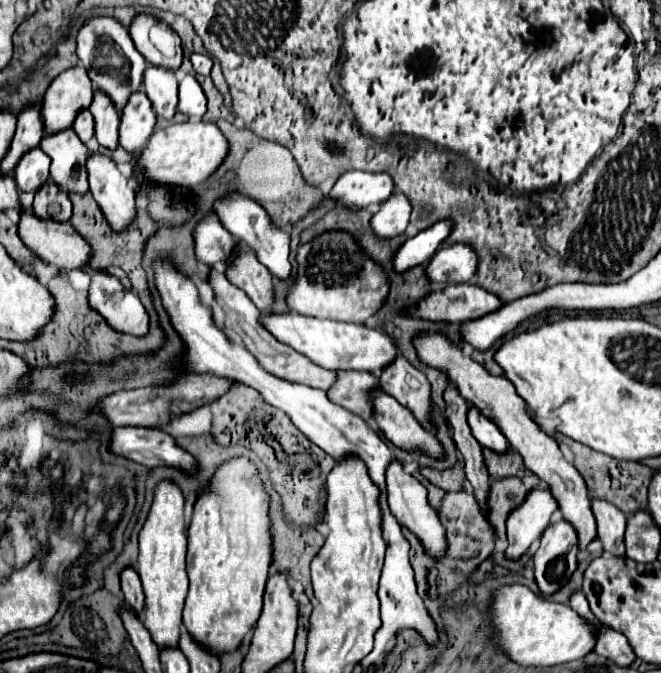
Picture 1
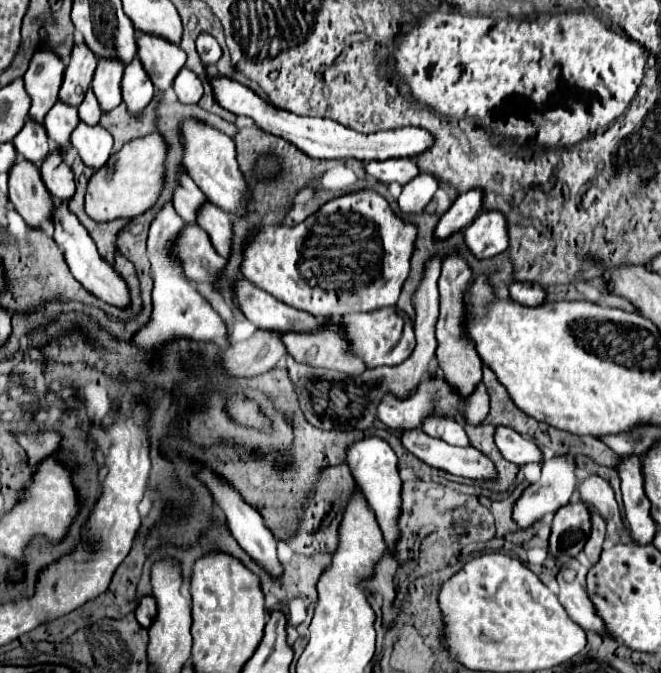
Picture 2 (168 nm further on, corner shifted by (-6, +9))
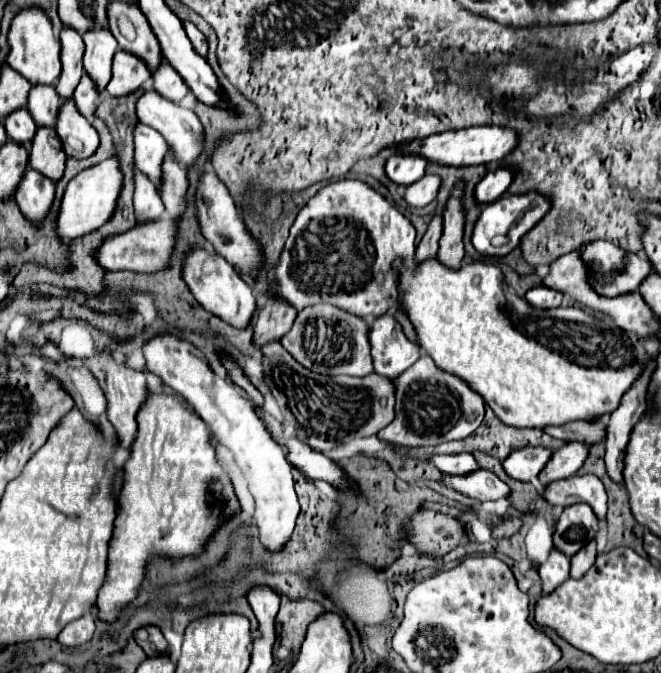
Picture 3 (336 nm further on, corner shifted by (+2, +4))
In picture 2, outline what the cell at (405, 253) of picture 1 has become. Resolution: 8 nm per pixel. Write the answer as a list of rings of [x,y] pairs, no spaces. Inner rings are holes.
[[[471,189],[467,193],[461,193],[455,199],[455,203],[441,217],[441,221],[435,229],[435,237],[445,239],[451,233],[463,229],[471,219],[477,217],[481,205],[483,205],[483,189]]]

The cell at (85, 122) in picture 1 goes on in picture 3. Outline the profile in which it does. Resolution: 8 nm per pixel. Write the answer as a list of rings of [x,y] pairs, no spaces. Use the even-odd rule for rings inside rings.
[[[83,74],[79,86],[75,88],[73,100],[75,100],[77,110],[79,110],[85,118],[91,118],[91,116],[95,114],[95,110],[97,110],[97,106],[95,106],[97,96],[99,96],[99,94],[97,94],[97,90],[95,90],[93,80],[91,80],[87,74]]]

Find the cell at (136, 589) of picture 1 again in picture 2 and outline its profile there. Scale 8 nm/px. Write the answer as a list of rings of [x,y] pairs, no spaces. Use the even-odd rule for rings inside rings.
[[[143,597],[141,603],[139,603],[139,607],[137,607],[137,611],[135,611],[135,617],[137,617],[137,621],[139,621],[141,627],[149,629],[151,623],[155,621],[155,617],[157,617],[155,599],[153,597]]]

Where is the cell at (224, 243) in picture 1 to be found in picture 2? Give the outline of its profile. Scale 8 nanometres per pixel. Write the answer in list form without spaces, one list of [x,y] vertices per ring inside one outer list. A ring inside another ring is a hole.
[[[177,171],[175,183],[173,183],[173,207],[181,215],[183,221],[197,221],[197,209],[205,201],[205,195],[201,189],[191,181],[189,175],[183,171]]]

